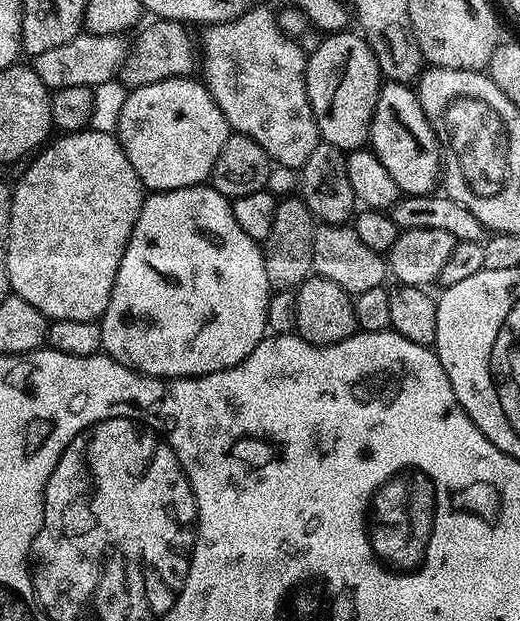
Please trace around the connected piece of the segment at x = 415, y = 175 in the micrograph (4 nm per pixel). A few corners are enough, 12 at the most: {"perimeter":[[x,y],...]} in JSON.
{"perimeter":[[383,83],[369,147],[399,193],[433,193],[440,145],[413,87]]}

